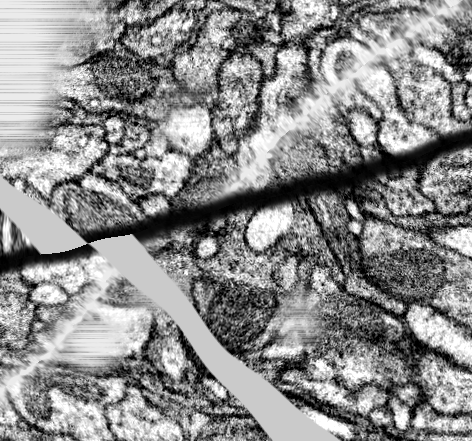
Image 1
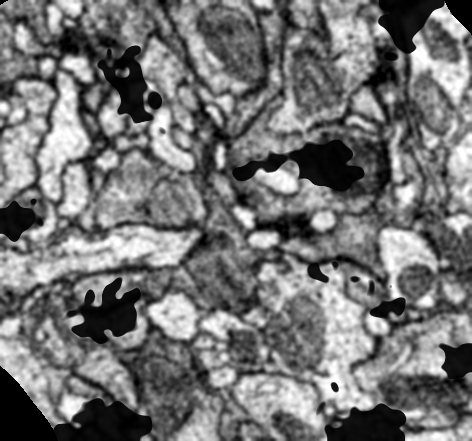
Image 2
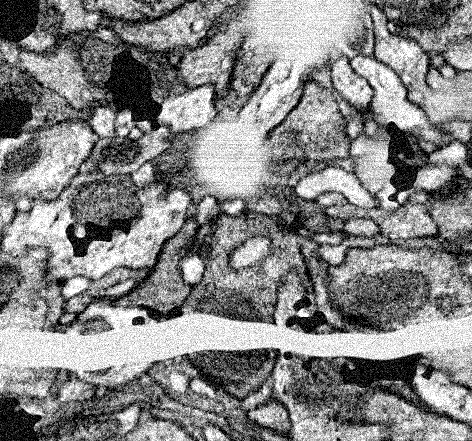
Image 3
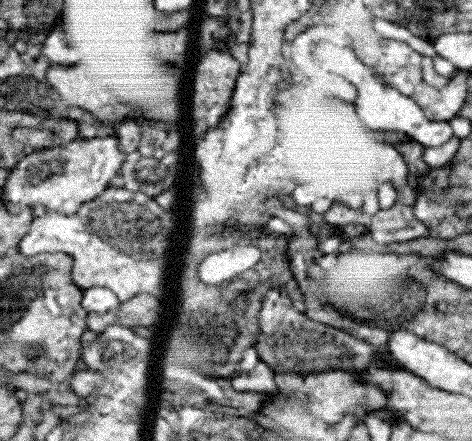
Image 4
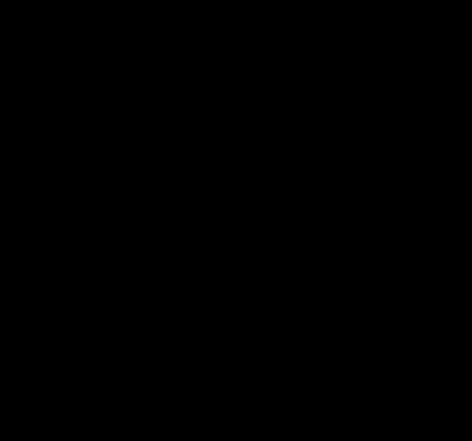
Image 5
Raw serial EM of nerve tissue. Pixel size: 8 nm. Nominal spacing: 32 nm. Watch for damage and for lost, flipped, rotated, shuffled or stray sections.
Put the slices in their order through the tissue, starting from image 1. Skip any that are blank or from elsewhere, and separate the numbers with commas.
1, 4, 2, 3

